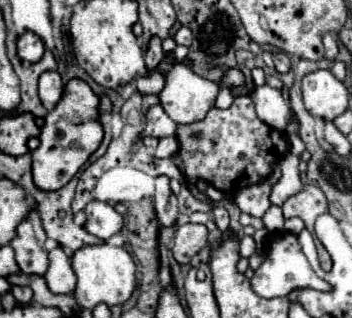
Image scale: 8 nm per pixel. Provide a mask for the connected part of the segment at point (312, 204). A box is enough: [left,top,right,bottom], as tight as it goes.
[282,189,326,233]

